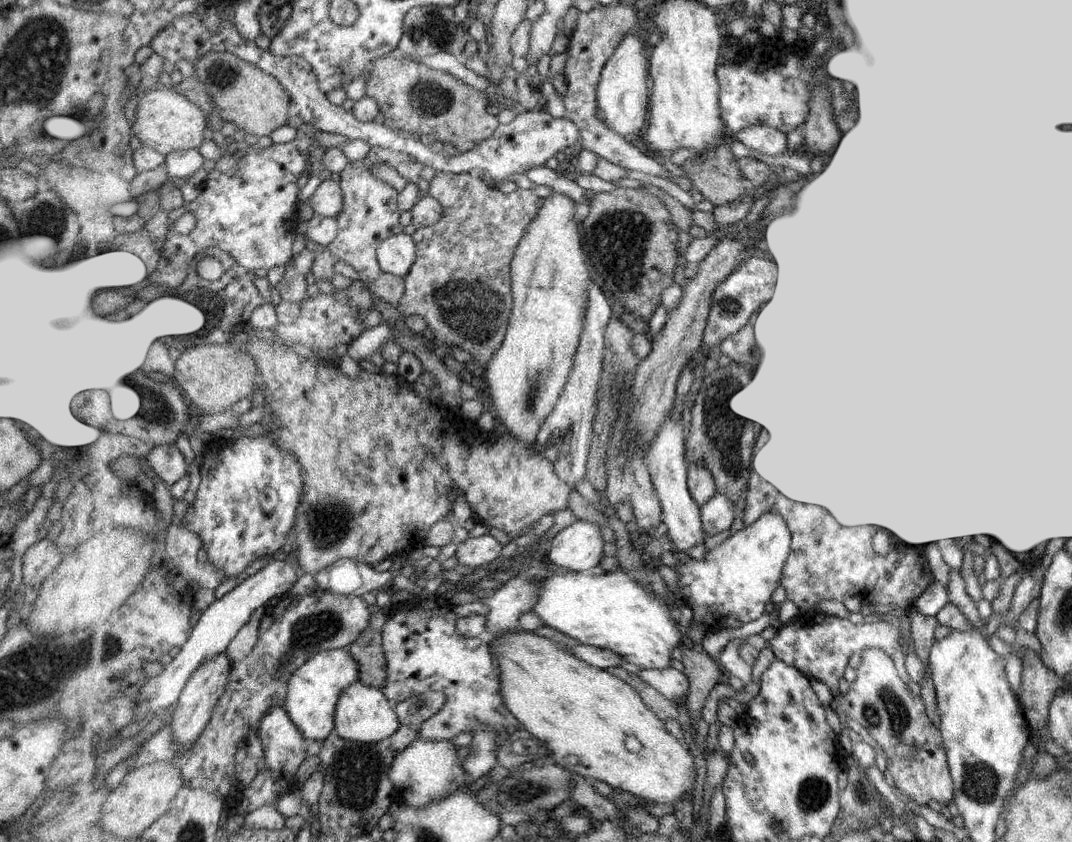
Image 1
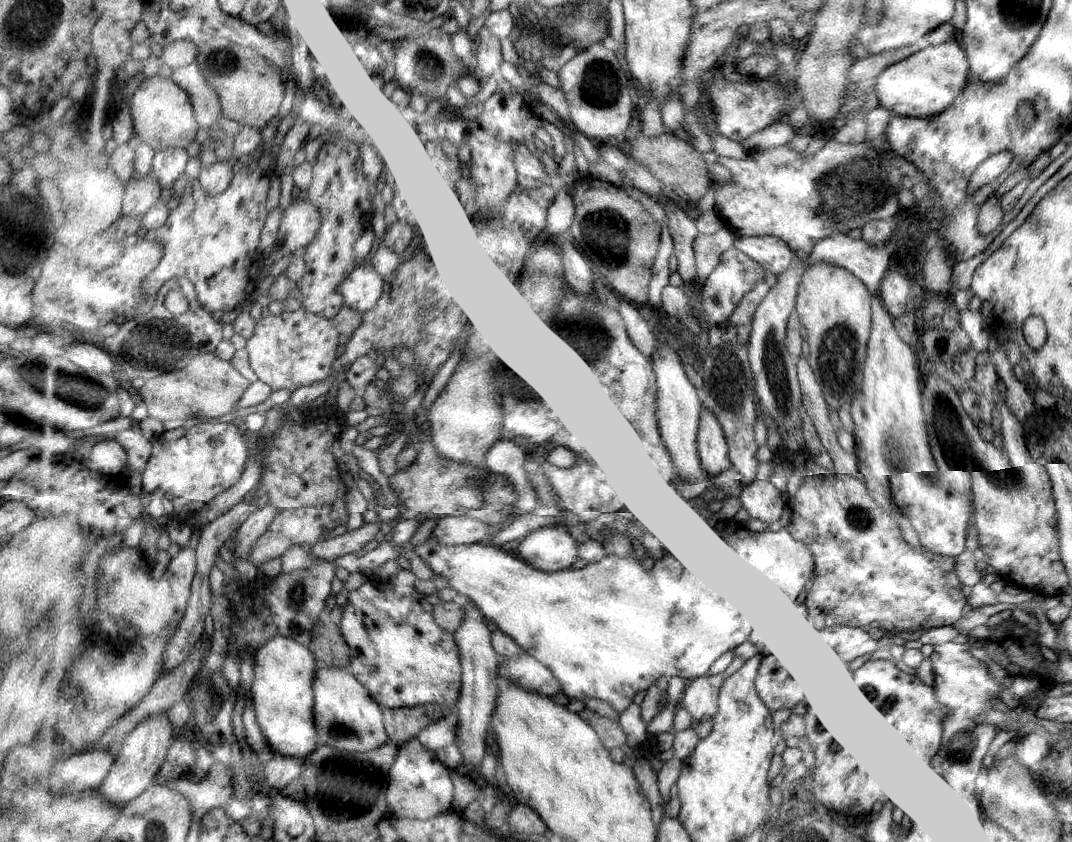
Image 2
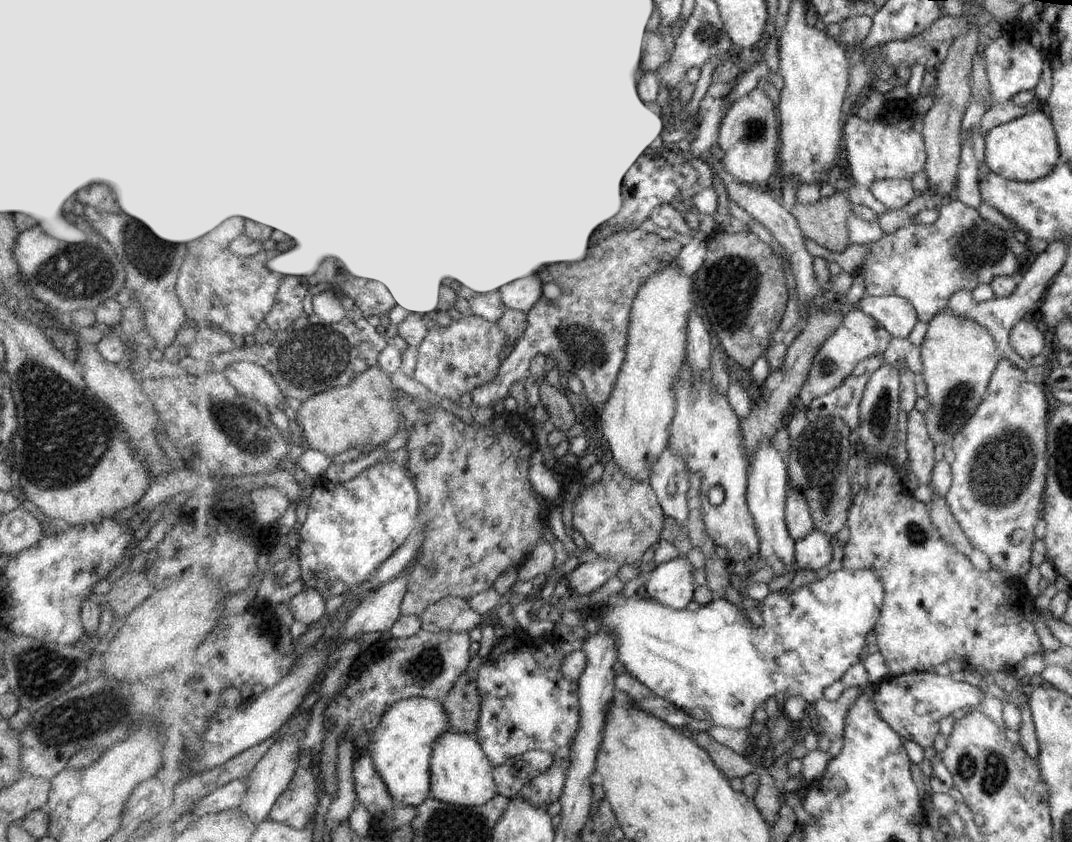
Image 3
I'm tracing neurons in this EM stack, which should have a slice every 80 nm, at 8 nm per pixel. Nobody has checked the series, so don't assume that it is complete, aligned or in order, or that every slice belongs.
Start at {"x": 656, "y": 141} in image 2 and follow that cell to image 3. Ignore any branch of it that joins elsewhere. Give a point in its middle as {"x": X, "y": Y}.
{"x": 825, "y": 223}

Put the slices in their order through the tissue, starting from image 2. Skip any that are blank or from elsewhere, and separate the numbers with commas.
2, 3, 1

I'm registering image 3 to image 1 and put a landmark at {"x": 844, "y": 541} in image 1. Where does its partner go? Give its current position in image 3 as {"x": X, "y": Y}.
{"x": 943, "y": 598}

